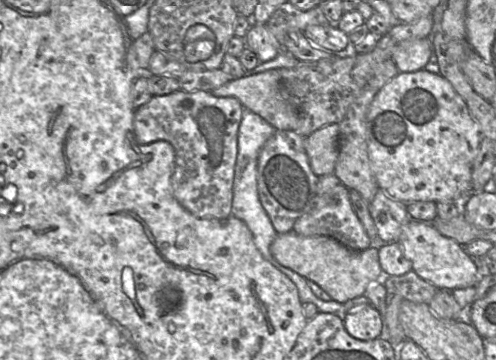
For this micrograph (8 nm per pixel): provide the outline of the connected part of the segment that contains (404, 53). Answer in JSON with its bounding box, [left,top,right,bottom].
[392,38,433,73]

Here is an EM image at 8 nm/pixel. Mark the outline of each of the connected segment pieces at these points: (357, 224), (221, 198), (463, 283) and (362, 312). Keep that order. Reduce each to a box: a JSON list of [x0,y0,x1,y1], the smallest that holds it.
[[293,173,372,251],[134,89,244,218],[398,220,479,291],[343,303,382,341]]

